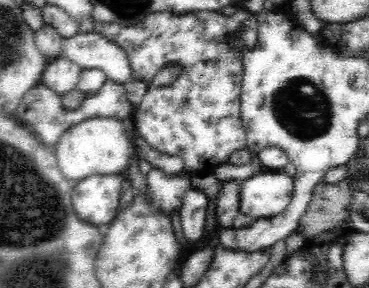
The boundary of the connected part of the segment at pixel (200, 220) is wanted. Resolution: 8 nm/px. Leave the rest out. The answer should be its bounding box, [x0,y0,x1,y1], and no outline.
[178,187,209,241]

